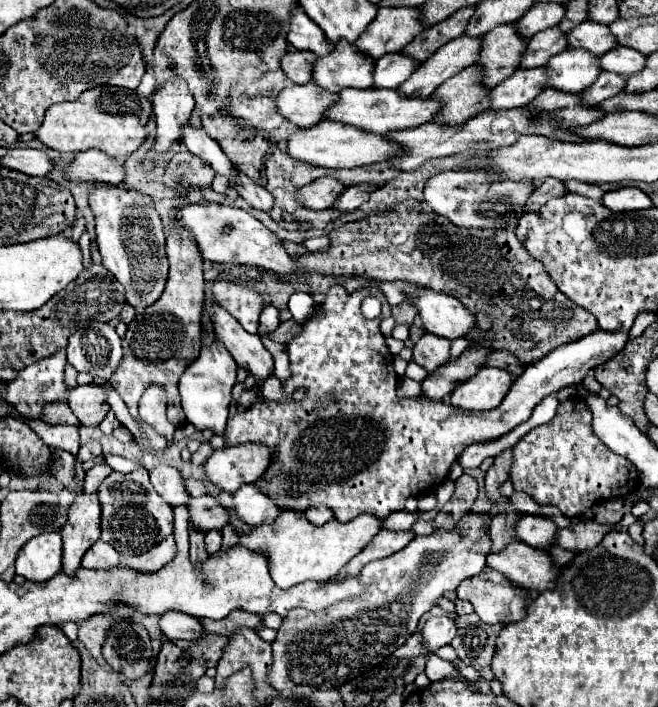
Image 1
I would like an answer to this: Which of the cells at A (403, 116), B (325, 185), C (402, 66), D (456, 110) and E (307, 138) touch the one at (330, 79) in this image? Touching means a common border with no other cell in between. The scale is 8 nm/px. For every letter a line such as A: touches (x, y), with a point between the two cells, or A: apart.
A: touches (355, 87)
B: apart
C: touches (373, 73)
D: apart
E: apart

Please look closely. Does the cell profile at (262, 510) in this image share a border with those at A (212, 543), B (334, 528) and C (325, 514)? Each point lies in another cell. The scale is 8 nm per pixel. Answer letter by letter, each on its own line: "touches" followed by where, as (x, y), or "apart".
A: apart
B: touches (269, 523)
C: apart

